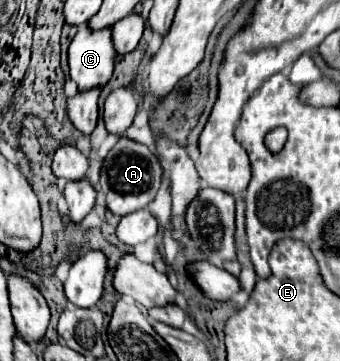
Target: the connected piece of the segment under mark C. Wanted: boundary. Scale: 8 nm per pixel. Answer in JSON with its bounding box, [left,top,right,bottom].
[68,25,116,93]

